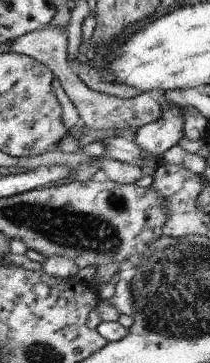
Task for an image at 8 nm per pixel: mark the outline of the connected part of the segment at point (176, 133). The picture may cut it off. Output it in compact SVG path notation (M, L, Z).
M156 92L153 98L160 105L160 117L139 127L133 141L138 147L142 147L144 153L152 157L161 157L166 149L177 145L183 136L184 106L167 103L164 96Z

